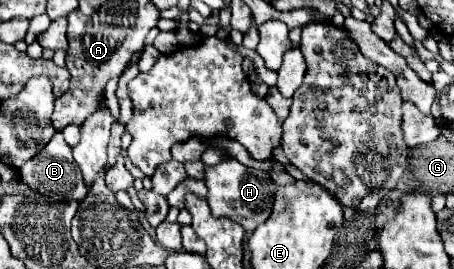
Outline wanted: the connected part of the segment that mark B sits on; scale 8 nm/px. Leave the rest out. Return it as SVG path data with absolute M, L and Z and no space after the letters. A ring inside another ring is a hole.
M57 132L51 138L51 142L43 148L43 152L39 152L39 156L33 156L31 160L27 160L27 164L23 164L23 168L19 170L19 180L23 184L27 184L31 190L49 196L53 202L65 202L65 200L81 202L83 196L87 194L87 184L79 172L79 166L73 160L71 148L65 144L61 132Z

